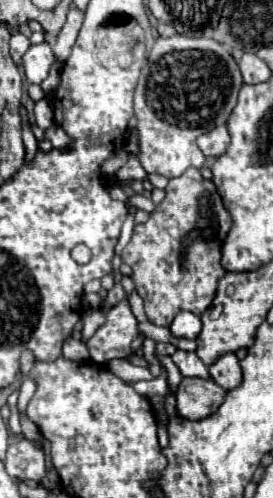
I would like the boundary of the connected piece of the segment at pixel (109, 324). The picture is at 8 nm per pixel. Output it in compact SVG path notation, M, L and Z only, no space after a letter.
M121 301L107 313L105 325L97 329L97 333L87 341L91 361L109 363L111 359L125 359L131 355L131 341L139 337L137 319L131 313L129 301Z

